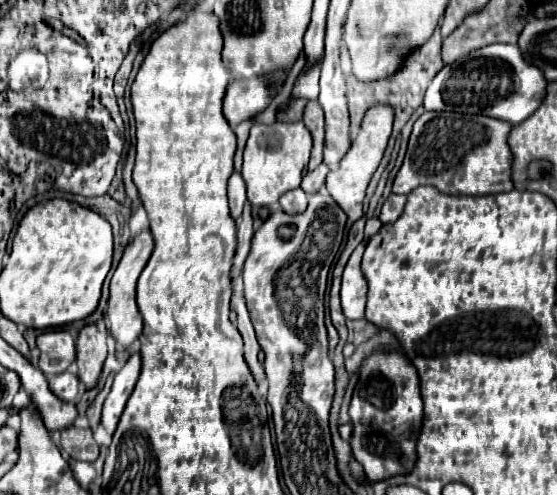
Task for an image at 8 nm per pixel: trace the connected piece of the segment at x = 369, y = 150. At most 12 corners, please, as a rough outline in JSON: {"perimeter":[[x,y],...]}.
{"perimeter":[[373,106],[327,190],[347,214],[363,216],[365,190],[393,126],[389,106]]}

